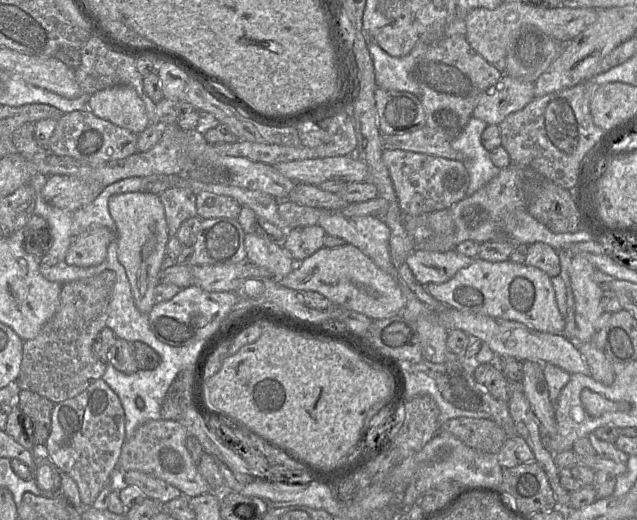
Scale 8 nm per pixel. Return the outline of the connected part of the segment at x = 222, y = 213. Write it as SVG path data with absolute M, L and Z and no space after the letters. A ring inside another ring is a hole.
M200 191L196 194L196 208L201 219L237 218L241 205L229 196Z

